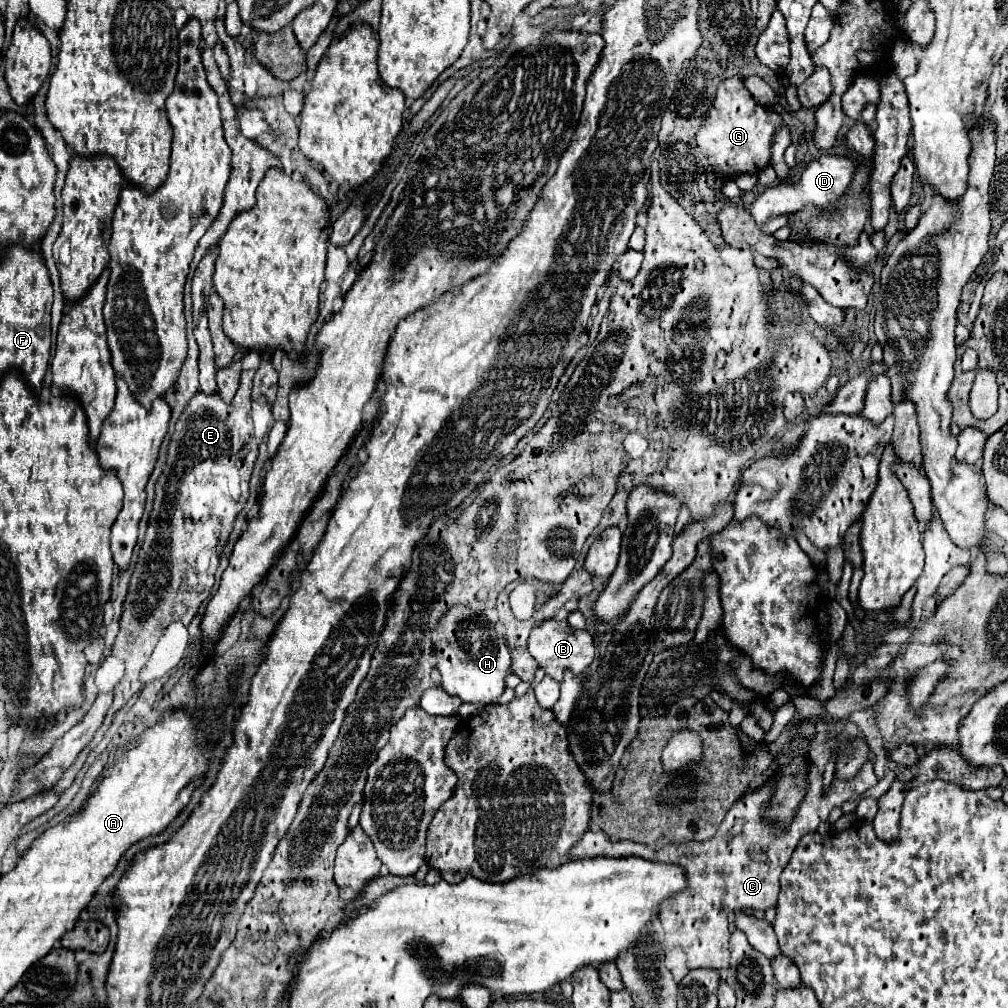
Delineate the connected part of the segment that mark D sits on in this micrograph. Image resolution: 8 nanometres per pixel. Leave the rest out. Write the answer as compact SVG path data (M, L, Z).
M821 155L817 159L813 159L805 171L801 173L801 179L799 181L793 181L793 183L777 183L773 187L767 187L755 203L749 205L749 213L751 213L751 219L757 223L757 225L763 225L765 221L777 217L777 215L791 215L791 213L797 213L799 209L803 209L805 205L815 205L815 207L825 207L829 203L835 203L843 193L845 189L849 187L851 179L853 179L853 173L855 173L857 165L853 159L849 157L833 157L833 155Z

